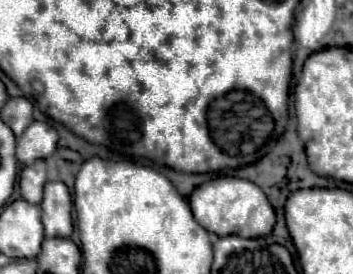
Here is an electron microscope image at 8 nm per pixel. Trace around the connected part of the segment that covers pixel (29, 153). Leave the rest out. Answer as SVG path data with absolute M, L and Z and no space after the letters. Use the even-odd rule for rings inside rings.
M33 121L29 129L17 139L17 159L23 165L33 165L37 159L47 159L57 147L57 131L49 123Z

